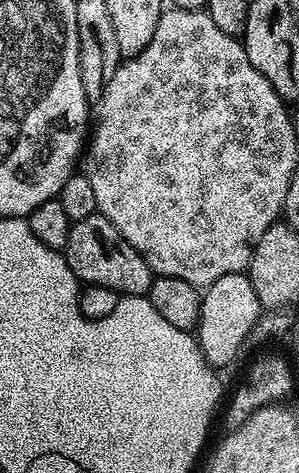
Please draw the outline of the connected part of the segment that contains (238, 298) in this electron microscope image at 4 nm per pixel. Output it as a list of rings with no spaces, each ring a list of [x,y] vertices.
[[[248,273],[219,276],[219,280],[204,287],[201,296],[201,315],[197,321],[195,337],[205,361],[214,368],[235,361],[237,353],[246,345],[248,333],[262,311],[261,302],[255,296],[255,288],[251,288]]]

